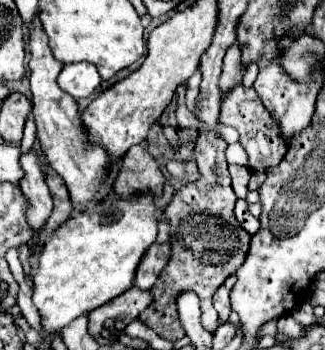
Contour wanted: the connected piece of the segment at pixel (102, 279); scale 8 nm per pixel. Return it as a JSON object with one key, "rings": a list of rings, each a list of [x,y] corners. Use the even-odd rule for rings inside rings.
{"rings":[[[139,194],[133,200],[123,200],[113,196],[105,204],[99,204],[79,216],[69,218],[63,226],[59,226],[51,238],[43,244],[37,262],[37,274],[33,276],[33,304],[41,314],[41,326],[47,334],[59,334],[69,322],[79,318],[81,314],[89,314],[91,310],[107,304],[117,298],[125,290],[133,286],[135,268],[145,254],[145,250],[155,242],[157,236],[157,220],[159,212],[155,210],[155,202],[149,194]]]}

